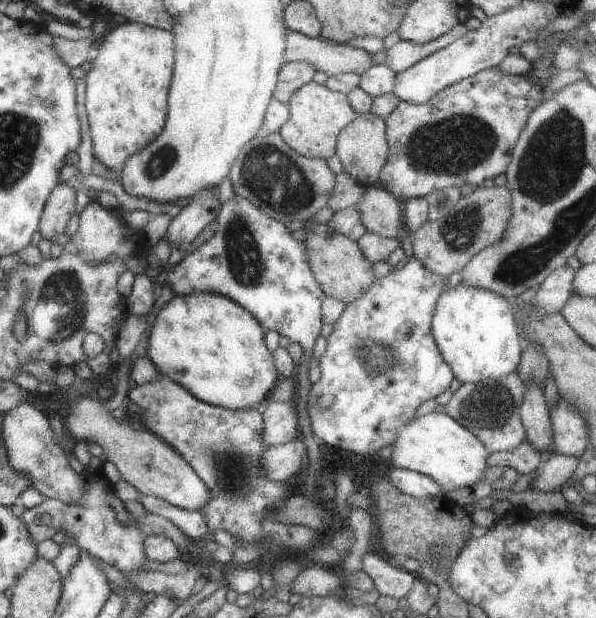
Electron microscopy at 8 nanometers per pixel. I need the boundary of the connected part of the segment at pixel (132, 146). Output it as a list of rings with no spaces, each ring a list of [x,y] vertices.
[[[126,21],[103,36],[97,47],[97,55],[86,64],[83,78],[86,85],[84,108],[94,161],[98,161],[103,167],[119,173],[125,160],[143,149],[162,130],[166,116],[167,87],[172,72],[171,63],[174,60],[173,51],[171,32]]]

